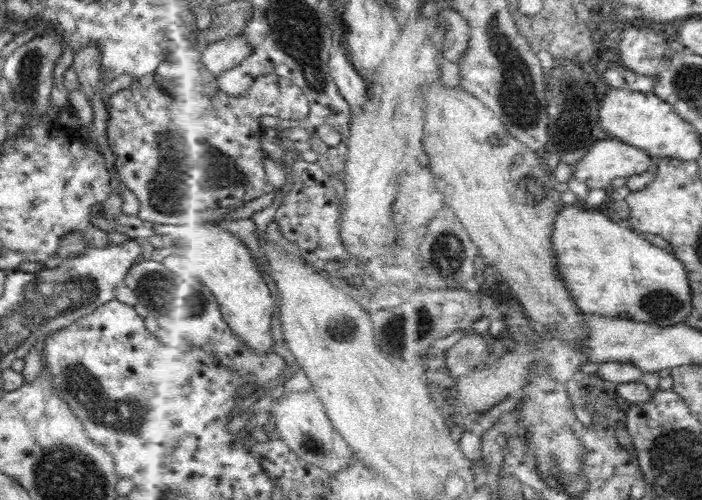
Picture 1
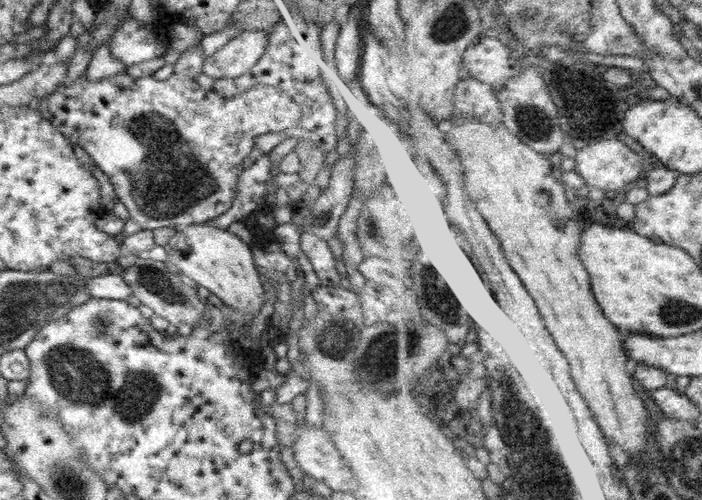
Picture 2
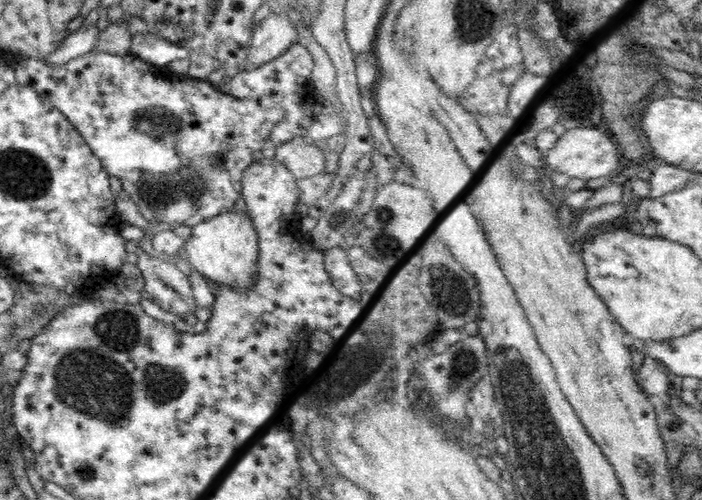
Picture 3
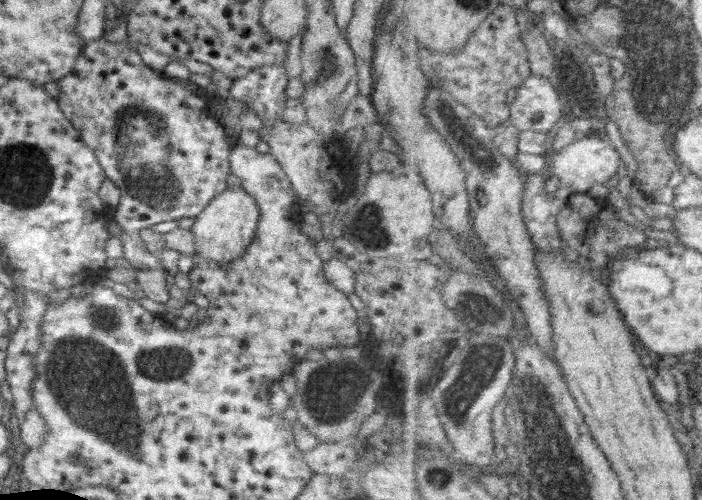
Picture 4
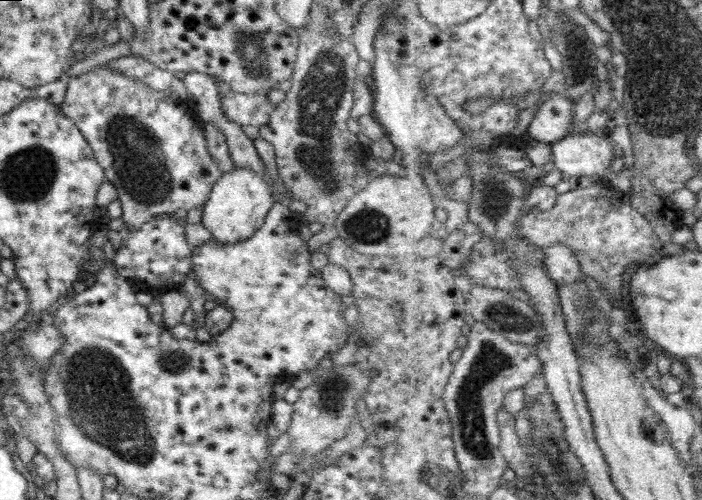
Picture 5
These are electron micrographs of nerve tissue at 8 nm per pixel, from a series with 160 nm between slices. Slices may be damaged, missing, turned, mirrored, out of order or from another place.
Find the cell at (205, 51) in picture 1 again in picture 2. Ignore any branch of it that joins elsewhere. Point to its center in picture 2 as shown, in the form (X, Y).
(236, 58)

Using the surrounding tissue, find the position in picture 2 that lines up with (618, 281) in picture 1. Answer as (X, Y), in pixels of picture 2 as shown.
(622, 285)

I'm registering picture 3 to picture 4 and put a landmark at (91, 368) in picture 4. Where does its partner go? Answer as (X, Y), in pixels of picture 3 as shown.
(103, 379)

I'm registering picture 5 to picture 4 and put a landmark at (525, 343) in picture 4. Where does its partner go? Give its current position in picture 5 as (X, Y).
(525, 343)

